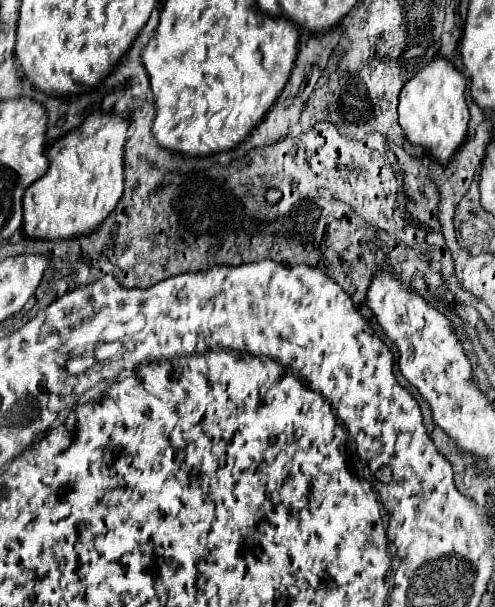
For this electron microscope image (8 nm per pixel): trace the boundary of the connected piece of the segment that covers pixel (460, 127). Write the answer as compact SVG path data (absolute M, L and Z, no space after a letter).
M437 56L407 82L399 94L399 124L413 146L423 146L437 162L447 162L465 142L469 108L465 104L465 78L451 62Z

